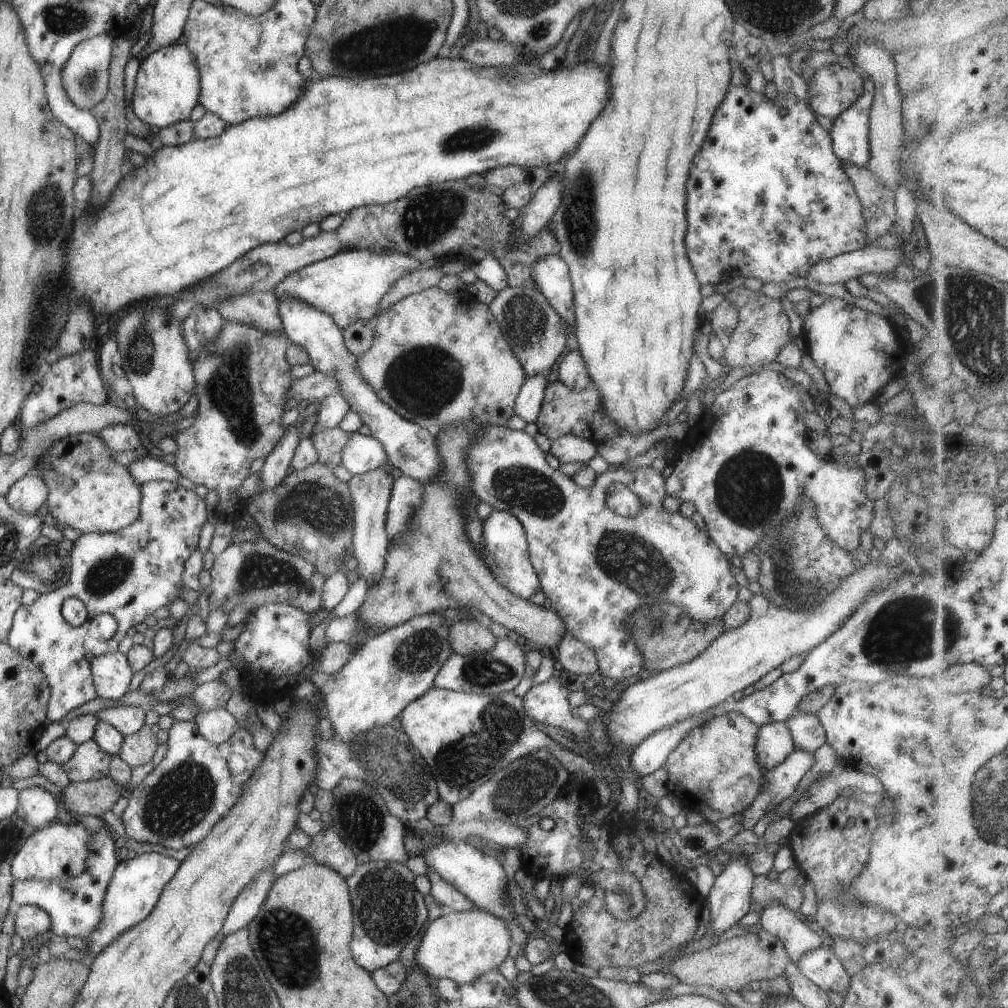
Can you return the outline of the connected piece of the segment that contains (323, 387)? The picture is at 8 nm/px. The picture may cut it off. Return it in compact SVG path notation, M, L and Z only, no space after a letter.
M313 371L307 376L299 379L291 380L291 386L287 390L287 398L291 404L298 400L321 400L329 393L335 392L337 389L337 380L329 374L321 374L321 372Z

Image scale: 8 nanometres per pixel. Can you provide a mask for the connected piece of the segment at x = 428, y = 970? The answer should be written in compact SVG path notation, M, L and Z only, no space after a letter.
M445 909L439 918L427 926L413 960L421 972L433 978L447 978L457 984L469 984L484 972L497 969L507 957L509 945L509 930L505 922L495 915L479 909Z

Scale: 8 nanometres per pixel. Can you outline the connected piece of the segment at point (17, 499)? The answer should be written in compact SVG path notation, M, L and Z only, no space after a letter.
M33 471L16 480L4 497L15 512L33 514L46 500L47 492L45 481Z

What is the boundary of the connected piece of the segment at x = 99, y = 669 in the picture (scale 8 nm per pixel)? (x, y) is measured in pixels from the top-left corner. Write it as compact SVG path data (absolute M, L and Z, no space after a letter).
M118 650L95 657L90 671L98 697L105 700L117 700L129 690L131 668L129 668L127 657Z

